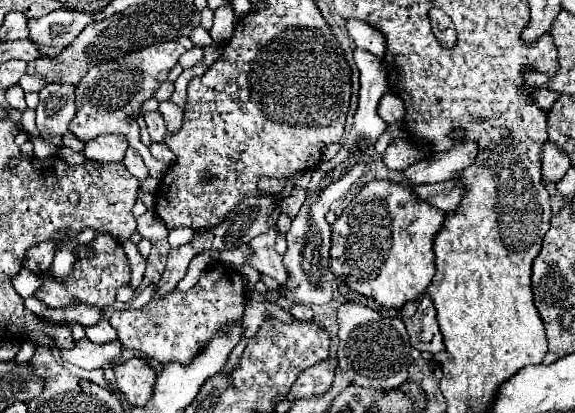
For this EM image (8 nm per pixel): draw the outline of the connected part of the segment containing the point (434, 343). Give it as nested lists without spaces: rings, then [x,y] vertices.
[[[428,295],[420,299],[418,311],[414,317],[406,319],[406,329],[410,335],[410,343],[418,351],[428,351],[432,355],[444,351],[444,337],[440,333],[440,325],[436,321],[436,309]]]

